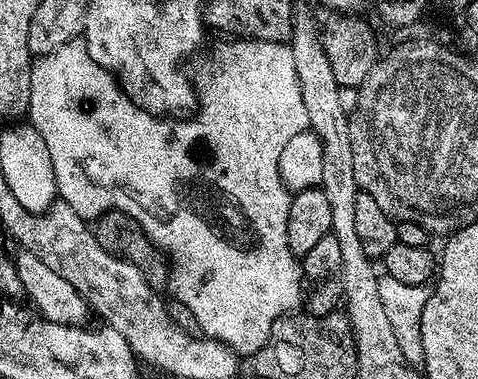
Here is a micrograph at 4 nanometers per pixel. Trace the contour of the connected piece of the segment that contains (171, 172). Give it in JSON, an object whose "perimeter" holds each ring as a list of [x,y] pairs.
{"perimeter":[[[79,39],[65,43],[61,47],[57,47],[57,51],[42,54],[42,56],[40,56],[38,60],[36,60],[34,64],[32,64],[31,86],[29,87],[29,107],[27,108],[26,116],[29,118],[29,124],[37,131],[41,131],[41,139],[45,139],[45,147],[49,147],[49,159],[57,161],[57,165],[61,165],[61,161],[67,161],[67,157],[69,157],[69,155],[71,155],[69,159],[73,159],[75,155],[73,155],[71,151],[75,151],[75,149],[73,149],[73,147],[75,147],[75,143],[83,143],[83,141],[117,141],[117,143],[109,145],[107,149],[111,149],[111,147],[115,147],[115,149],[131,149],[131,159],[127,159],[127,167],[123,169],[123,161],[121,161],[121,165],[115,165],[115,171],[113,171],[113,167],[111,167],[109,171],[105,171],[105,175],[109,173],[109,177],[111,177],[111,175],[113,175],[113,177],[121,177],[121,179],[125,179],[125,181],[127,181],[129,185],[133,185],[135,189],[139,189],[139,191],[145,191],[145,197],[147,197],[147,199],[145,199],[145,203],[147,203],[147,226],[145,226],[143,230],[145,231],[145,235],[149,235],[154,245],[156,245],[156,247],[158,247],[159,249],[162,249],[169,258],[170,292],[175,292],[176,299],[179,300],[180,303],[183,304],[189,312],[191,312],[192,319],[195,320],[197,324],[199,324],[200,331],[198,330],[198,332],[202,334],[204,338],[211,338],[215,341],[220,341],[220,343],[227,345],[228,348],[234,350],[235,353],[239,355],[250,355],[252,353],[256,353],[256,351],[258,351],[258,349],[260,349],[261,347],[265,347],[265,343],[269,339],[271,330],[276,328],[277,322],[280,320],[280,318],[278,319],[278,317],[281,316],[282,313],[289,312],[290,309],[298,303],[298,301],[300,304],[301,298],[305,293],[303,267],[300,258],[296,257],[293,250],[291,250],[291,248],[289,247],[289,235],[287,234],[287,228],[289,227],[289,207],[291,206],[292,194],[289,192],[285,182],[283,182],[283,180],[281,179],[279,164],[281,163],[281,151],[285,148],[285,143],[289,143],[289,139],[293,139],[293,135],[297,135],[301,131],[308,129],[309,122],[307,116],[305,115],[305,99],[301,97],[301,83],[299,82],[299,79],[297,77],[297,67],[293,63],[293,51],[291,50],[290,44],[281,41],[252,41],[250,39],[227,39],[224,41],[227,42],[225,42],[224,45],[217,46],[215,49],[215,54],[213,54],[211,57],[211,74],[207,73],[203,77],[203,89],[201,85],[201,104],[197,109],[197,114],[199,113],[199,121],[187,121],[191,119],[164,119],[162,116],[156,115],[154,113],[147,113],[141,107],[134,105],[131,101],[131,98],[128,97],[122,89],[120,89],[118,81],[116,81],[115,78],[112,77],[106,69],[103,69],[97,63],[93,63],[93,59],[89,55],[86,44],[84,44],[84,42]]]}

